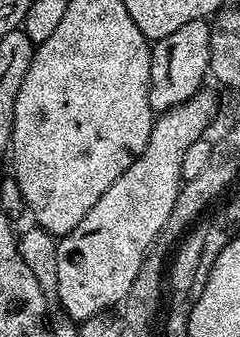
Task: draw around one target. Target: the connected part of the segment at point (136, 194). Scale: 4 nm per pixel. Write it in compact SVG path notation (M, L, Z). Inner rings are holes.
M200 89L189 101L156 118L141 157L101 193L101 201L81 217L81 225L58 240L57 289L53 295L63 306L62 314L72 321L110 312L114 303L122 304L131 295L143 259L173 213L185 149L208 134L207 126L215 115L215 95L207 90Z

